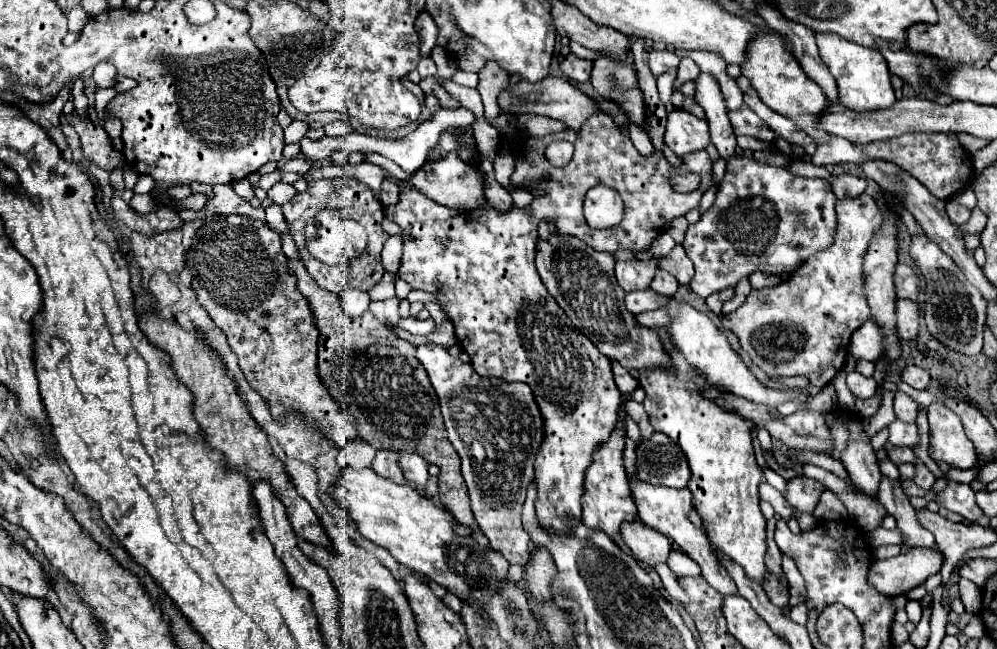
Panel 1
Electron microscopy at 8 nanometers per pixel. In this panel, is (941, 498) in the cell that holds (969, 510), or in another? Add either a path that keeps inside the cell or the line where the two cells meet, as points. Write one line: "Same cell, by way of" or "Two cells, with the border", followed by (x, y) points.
Same cell, by way of (955, 505)

